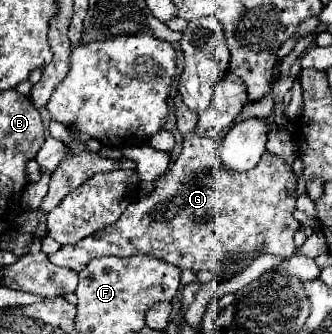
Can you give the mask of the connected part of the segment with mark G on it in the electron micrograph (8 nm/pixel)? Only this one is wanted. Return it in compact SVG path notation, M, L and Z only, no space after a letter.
M176 96L176 120L178 130L184 136L182 152L170 166L170 170L162 176L156 190L150 196L138 198L134 204L130 204L130 208L126 208L126 212L114 224L110 224L110 228L102 228L102 232L94 232L94 236L88 236L86 240L80 240L74 246L62 246L58 252L50 254L48 256L50 262L80 272L92 258L128 257L144 252L154 258L176 264L182 270L194 268L194 270L210 270L214 274L228 272L228 276L234 276L236 272L252 264L254 254L274 254L278 258L290 258L294 254L294 234L300 228L300 224L292 216L292 210L296 208L296 180L292 170L278 156L266 152L260 164L256 166L260 170L254 168L250 172L230 174L222 168L218 152L220 140L204 138L194 132L198 124L198 114L190 112L182 104L180 96Z

